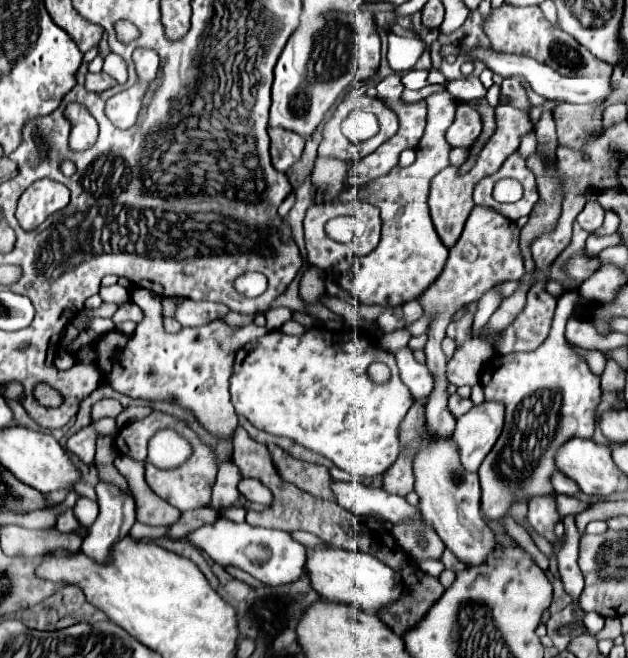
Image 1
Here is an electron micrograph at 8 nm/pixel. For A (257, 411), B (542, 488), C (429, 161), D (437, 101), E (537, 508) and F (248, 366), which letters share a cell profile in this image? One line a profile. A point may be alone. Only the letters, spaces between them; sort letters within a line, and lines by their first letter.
A F
B
C D
E

